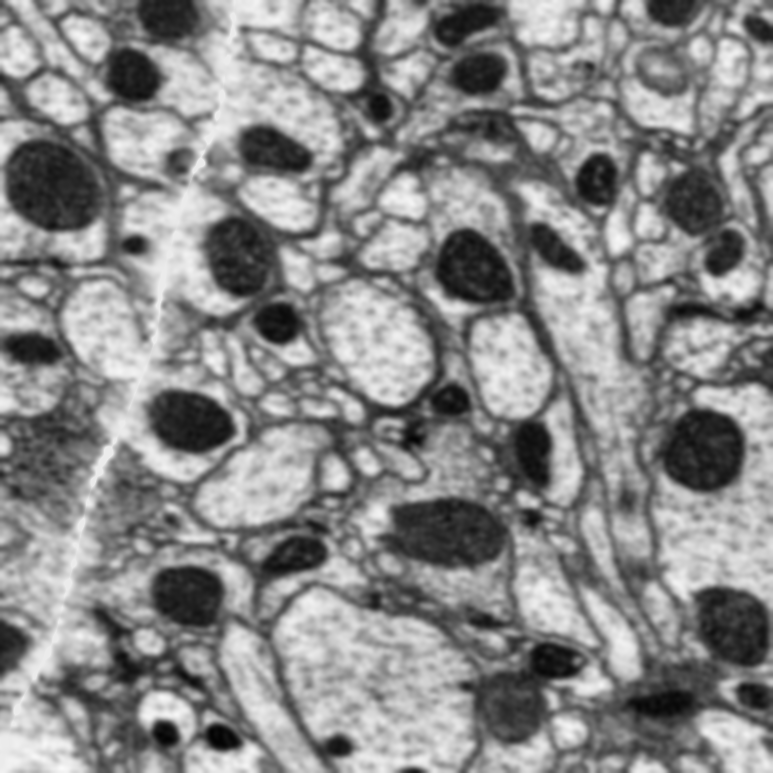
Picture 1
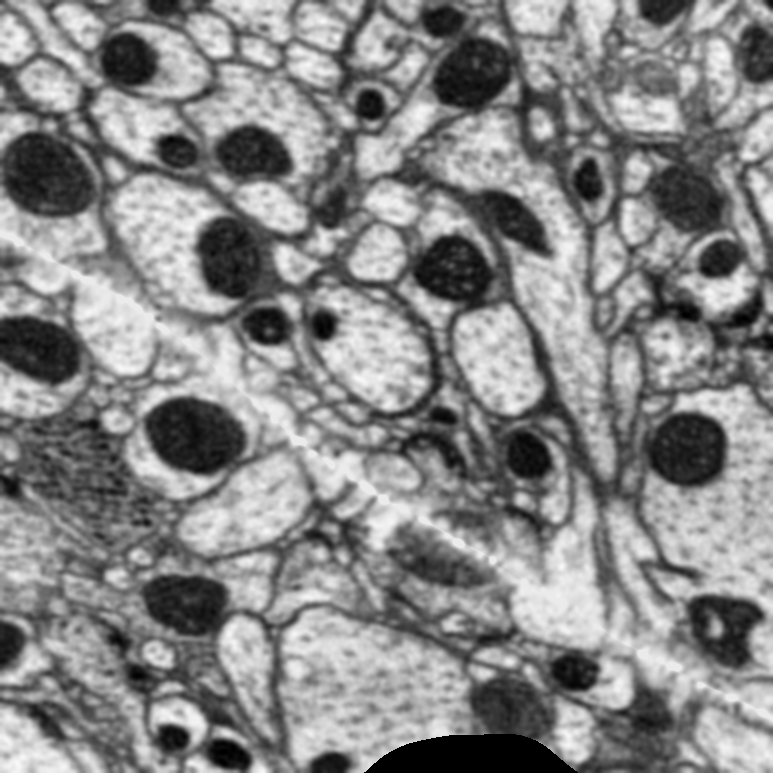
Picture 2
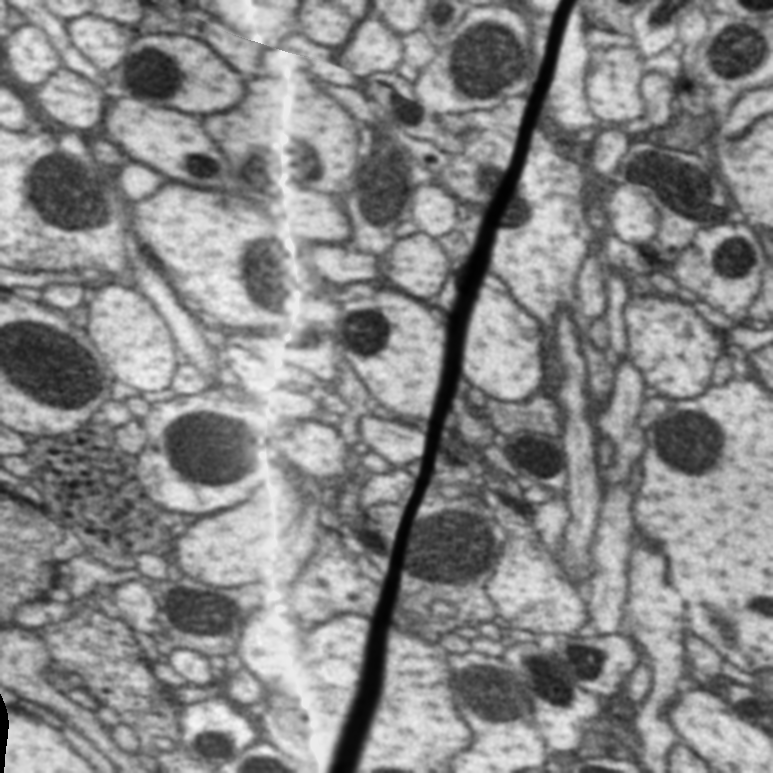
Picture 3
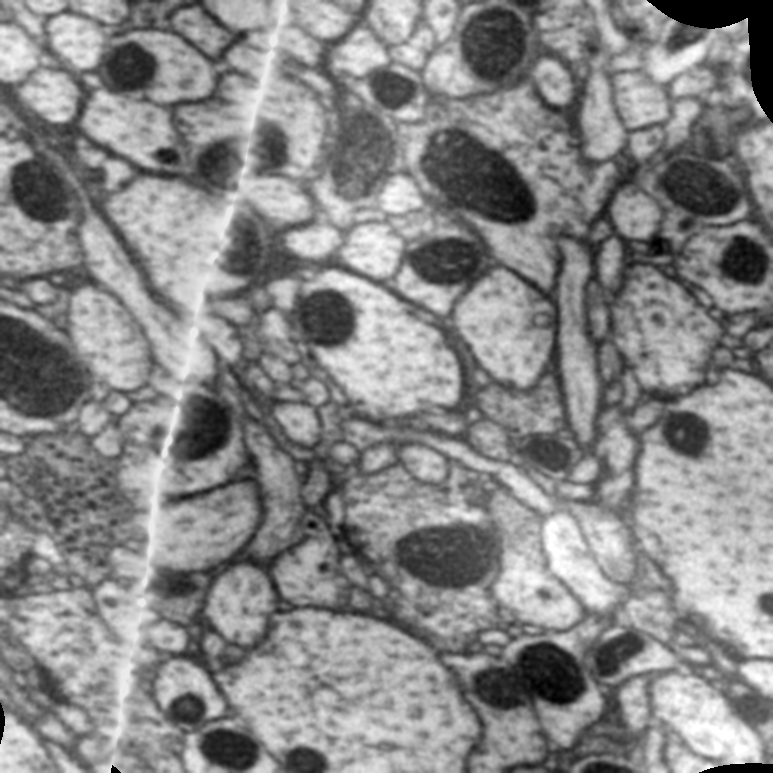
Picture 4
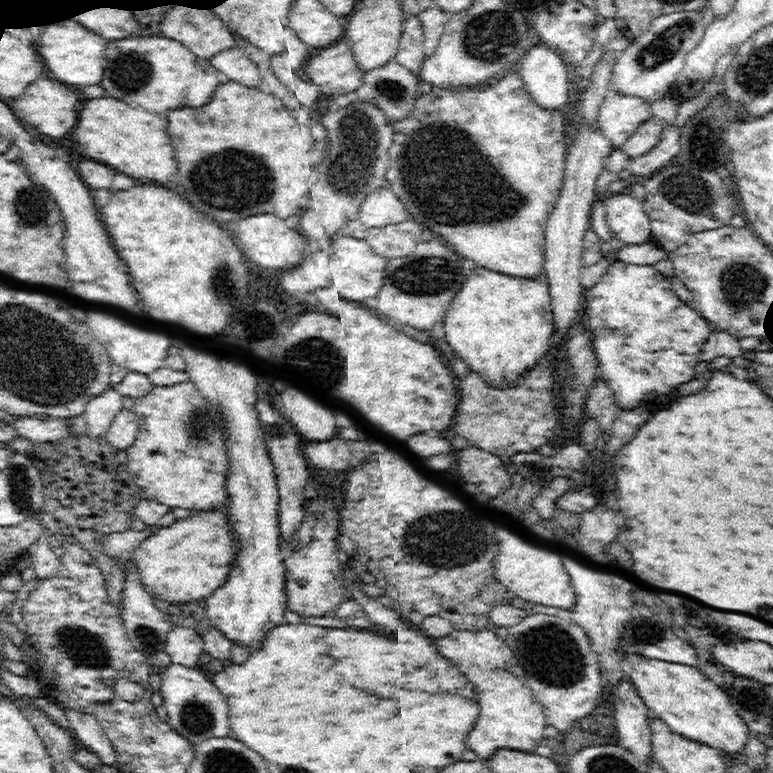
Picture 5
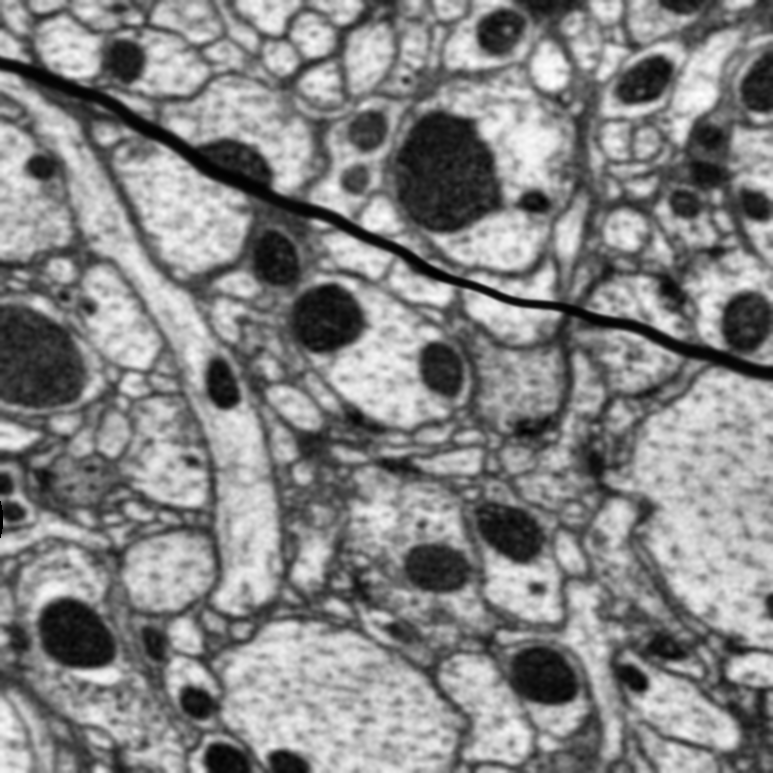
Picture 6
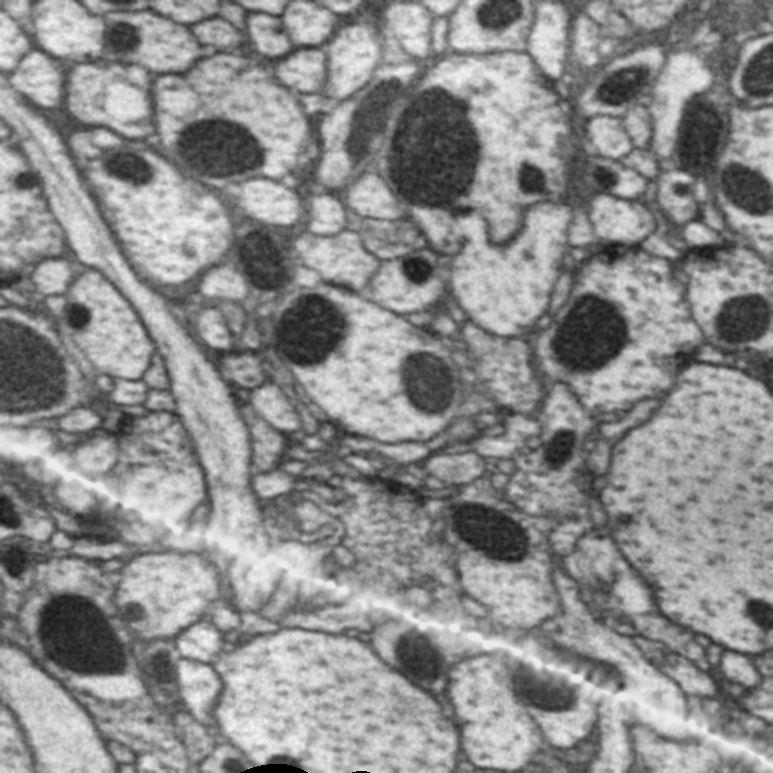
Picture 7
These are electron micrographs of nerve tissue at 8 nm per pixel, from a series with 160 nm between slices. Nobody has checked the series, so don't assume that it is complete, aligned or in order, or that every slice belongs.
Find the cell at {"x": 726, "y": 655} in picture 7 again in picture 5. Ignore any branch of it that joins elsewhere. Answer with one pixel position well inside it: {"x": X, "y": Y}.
{"x": 754, "y": 660}

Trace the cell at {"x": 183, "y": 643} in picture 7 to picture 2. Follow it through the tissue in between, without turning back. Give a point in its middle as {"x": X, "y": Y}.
{"x": 158, "y": 653}

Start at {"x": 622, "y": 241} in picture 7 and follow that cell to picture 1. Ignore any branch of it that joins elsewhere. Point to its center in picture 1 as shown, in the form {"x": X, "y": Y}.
{"x": 650, "y": 224}

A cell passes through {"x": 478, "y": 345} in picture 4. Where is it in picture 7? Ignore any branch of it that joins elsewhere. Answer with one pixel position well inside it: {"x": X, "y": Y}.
{"x": 505, "y": 288}

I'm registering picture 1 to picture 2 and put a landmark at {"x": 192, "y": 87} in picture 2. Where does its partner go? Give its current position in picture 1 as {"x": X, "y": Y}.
{"x": 198, "y": 100}

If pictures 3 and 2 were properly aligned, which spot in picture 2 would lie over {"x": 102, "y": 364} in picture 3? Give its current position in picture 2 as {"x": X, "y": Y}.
{"x": 87, "y": 354}

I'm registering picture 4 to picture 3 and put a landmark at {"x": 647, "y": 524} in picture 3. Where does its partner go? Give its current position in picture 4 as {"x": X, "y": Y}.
{"x": 650, "y": 521}

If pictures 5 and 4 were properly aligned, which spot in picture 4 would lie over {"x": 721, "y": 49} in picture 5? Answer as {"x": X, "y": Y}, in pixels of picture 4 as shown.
{"x": 727, "y": 46}

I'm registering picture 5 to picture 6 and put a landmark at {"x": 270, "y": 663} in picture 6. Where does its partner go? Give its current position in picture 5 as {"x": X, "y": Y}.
{"x": 273, "y": 672}

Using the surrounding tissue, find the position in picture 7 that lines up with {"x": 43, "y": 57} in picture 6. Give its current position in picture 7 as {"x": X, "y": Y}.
{"x": 41, "y": 37}

